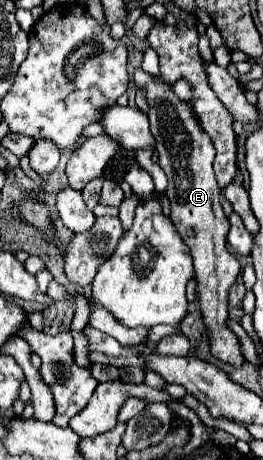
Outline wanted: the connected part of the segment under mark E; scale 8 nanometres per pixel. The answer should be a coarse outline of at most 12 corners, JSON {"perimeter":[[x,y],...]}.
{"perimeter":[[141,68],[171,222],[195,262],[217,360],[245,362],[227,326],[241,266],[213,174],[215,146],[187,102]]}

